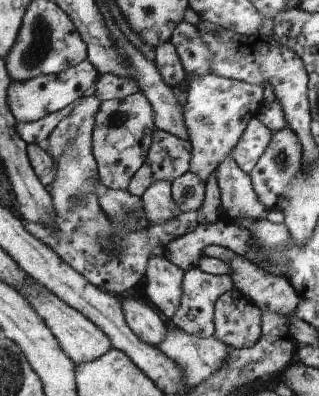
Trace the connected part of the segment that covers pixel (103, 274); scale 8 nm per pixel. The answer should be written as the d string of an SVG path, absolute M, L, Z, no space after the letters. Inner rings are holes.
M92 89L45 140L45 150L54 159L56 166L56 178L51 182L50 192L55 216L51 224L28 221L25 228L52 248L66 264L86 277L88 282L114 295L124 294L146 276L153 248L165 248L170 241L192 232L198 223L194 211L181 212L164 224L151 224L146 230L126 233L119 242L112 240L122 234L122 230L119 231L107 217L96 192L99 167L94 155L94 130L95 116L102 102Z

